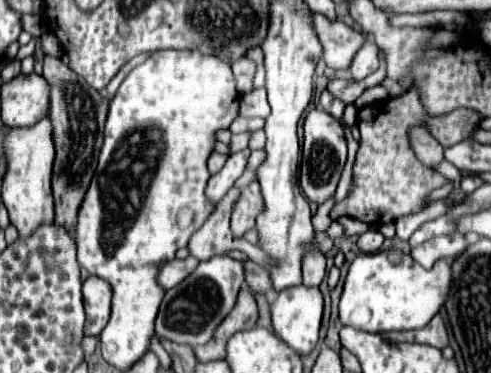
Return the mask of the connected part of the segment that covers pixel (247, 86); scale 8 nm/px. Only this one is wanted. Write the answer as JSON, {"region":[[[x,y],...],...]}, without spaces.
{"region":[[[247,56],[239,58],[237,62],[233,62],[233,74],[235,74],[235,82],[237,82],[237,92],[239,94],[249,94],[253,90],[255,72],[257,72],[257,66]]]}

